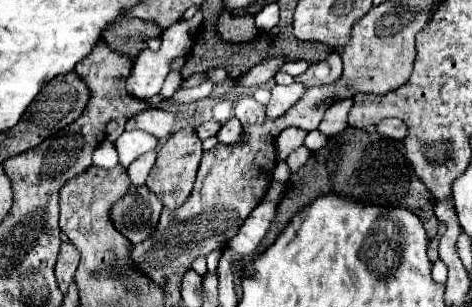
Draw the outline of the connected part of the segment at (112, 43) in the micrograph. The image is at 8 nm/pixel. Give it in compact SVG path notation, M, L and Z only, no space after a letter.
M124 16L118 20L116 26L112 26L112 30L110 28L106 30L104 38L112 50L116 50L118 54L122 54L130 60L136 60L138 54L144 48L148 48L146 42L150 38L160 38L162 32L164 30L156 22Z

